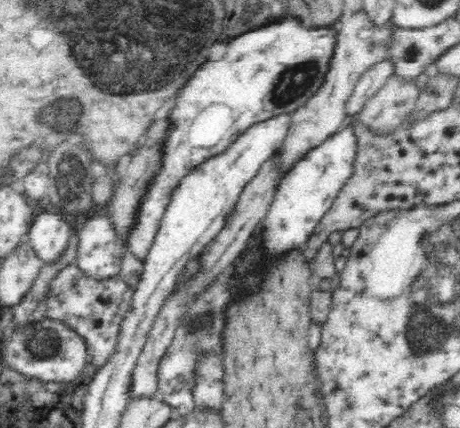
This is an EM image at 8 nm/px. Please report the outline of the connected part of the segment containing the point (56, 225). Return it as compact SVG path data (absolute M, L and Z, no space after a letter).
M48 208L35 218L26 240L43 263L57 261L66 250L70 223L57 208Z

